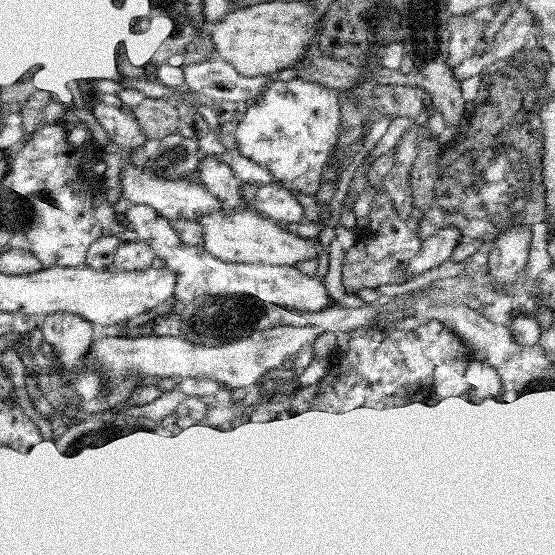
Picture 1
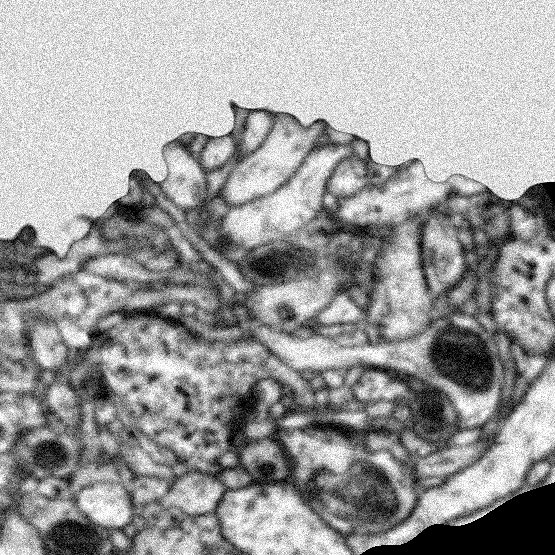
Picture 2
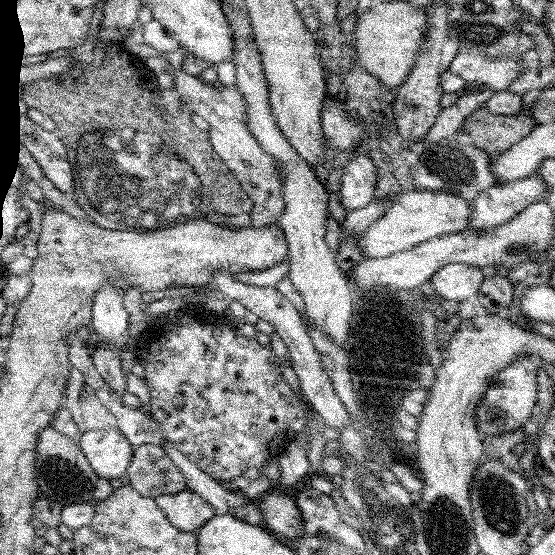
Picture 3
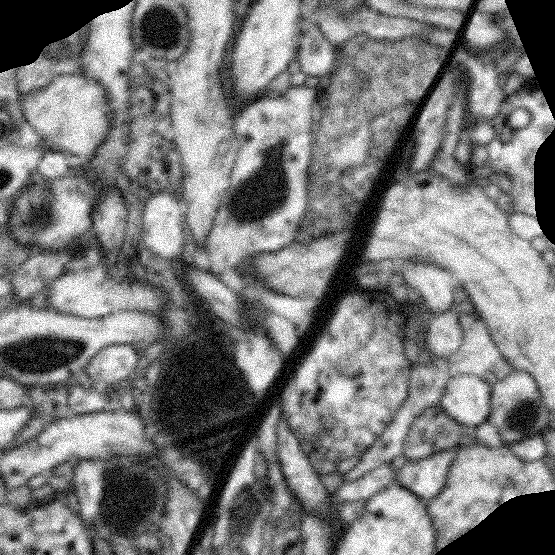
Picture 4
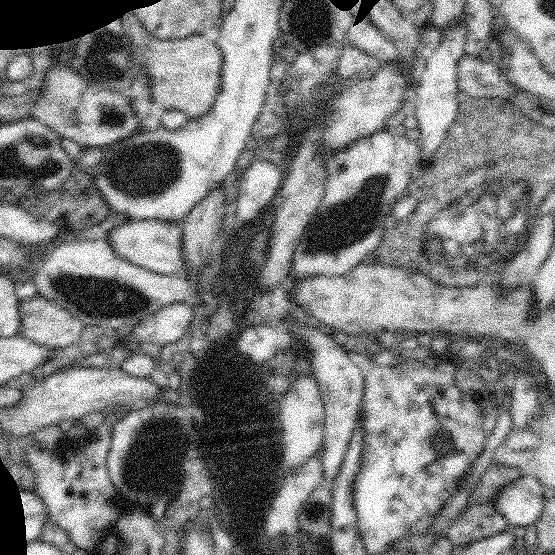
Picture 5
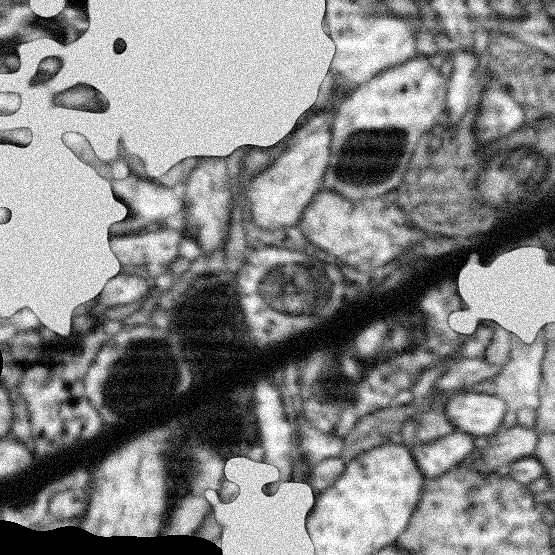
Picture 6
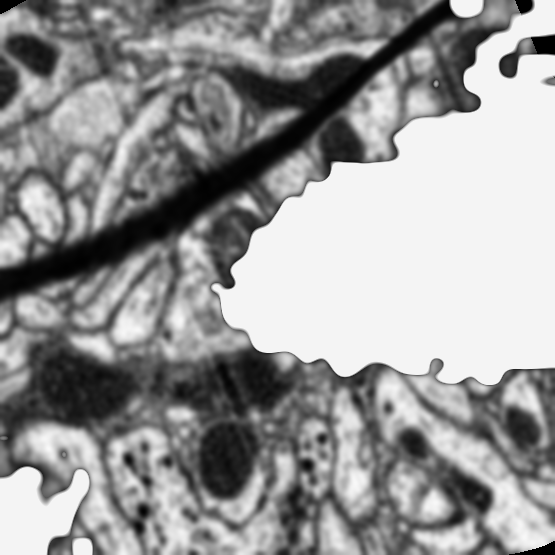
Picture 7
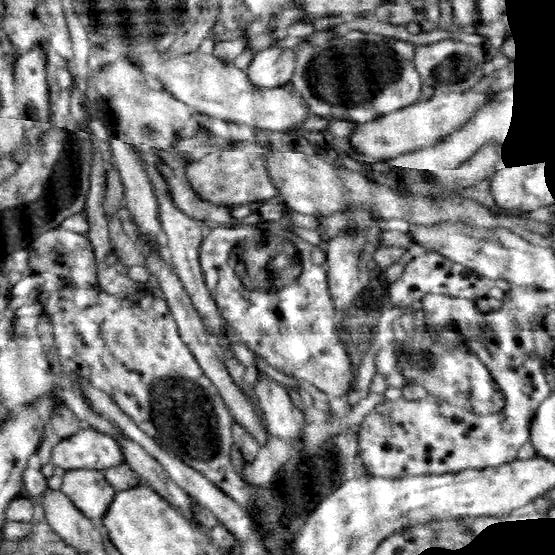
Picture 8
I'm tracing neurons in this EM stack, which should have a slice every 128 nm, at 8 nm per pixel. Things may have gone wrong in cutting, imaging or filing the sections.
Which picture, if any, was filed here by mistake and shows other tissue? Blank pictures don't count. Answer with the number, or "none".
none

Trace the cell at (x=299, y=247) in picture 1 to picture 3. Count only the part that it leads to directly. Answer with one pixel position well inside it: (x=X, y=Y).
(x=416, y=218)

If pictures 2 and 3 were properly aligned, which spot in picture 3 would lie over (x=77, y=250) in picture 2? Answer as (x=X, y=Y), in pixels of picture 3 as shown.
(x=179, y=237)

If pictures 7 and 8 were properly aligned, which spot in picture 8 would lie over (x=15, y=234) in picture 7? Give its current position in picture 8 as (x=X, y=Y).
(x=87, y=484)

